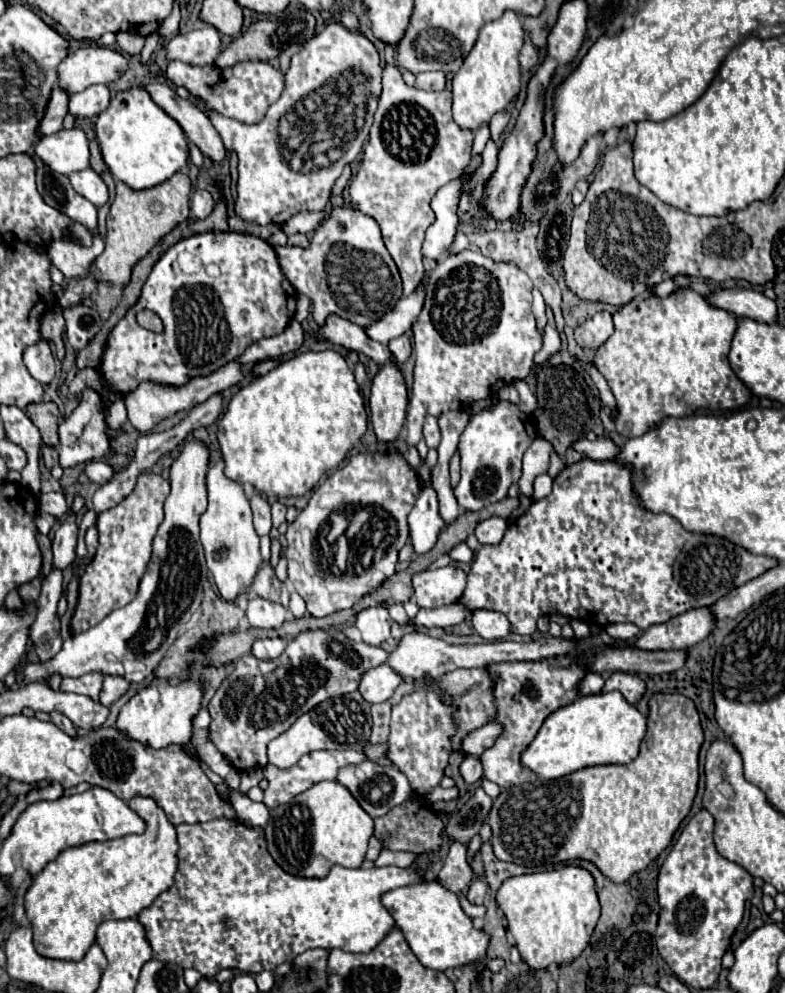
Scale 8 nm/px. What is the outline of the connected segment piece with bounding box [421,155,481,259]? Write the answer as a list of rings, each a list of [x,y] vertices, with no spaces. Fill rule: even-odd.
[[[473,155],[467,169],[463,171],[463,175],[459,179],[449,181],[435,193],[431,207],[435,211],[437,219],[431,225],[431,229],[427,229],[427,237],[425,237],[425,243],[421,249],[425,259],[437,259],[455,241],[457,227],[459,227],[457,205],[459,205],[459,197],[461,197],[461,187],[475,173],[475,169],[479,165],[481,165],[481,155]]]

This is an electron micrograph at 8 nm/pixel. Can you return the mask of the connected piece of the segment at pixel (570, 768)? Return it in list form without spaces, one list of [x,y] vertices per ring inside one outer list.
[[[613,691],[577,697],[573,703],[563,705],[545,719],[537,737],[521,753],[521,765],[531,769],[541,779],[559,779],[593,765],[625,765],[637,757],[645,731],[645,715],[623,701],[621,693]]]

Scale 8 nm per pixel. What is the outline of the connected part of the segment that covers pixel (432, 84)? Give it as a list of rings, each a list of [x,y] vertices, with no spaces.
[[[443,71],[419,73],[415,87],[423,89],[423,91],[443,91],[445,89],[445,73]]]

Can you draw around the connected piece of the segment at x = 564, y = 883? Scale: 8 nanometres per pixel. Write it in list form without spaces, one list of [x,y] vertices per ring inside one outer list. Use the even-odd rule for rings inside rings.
[[[565,865],[561,869],[509,877],[503,881],[503,885],[497,891],[497,905],[503,909],[509,921],[507,931],[513,935],[515,947],[519,949],[527,965],[531,965],[533,969],[547,969],[551,963],[567,965],[573,959],[577,959],[591,939],[591,933],[599,919],[599,909],[601,909],[593,875],[587,869],[577,865]]]

